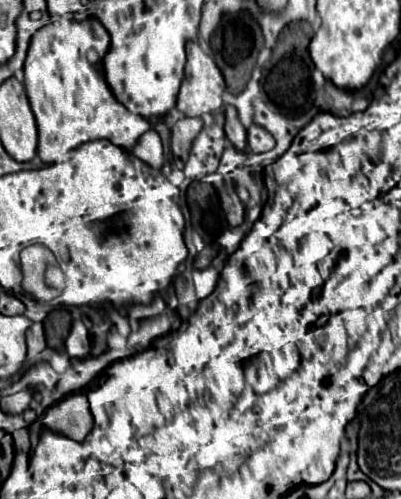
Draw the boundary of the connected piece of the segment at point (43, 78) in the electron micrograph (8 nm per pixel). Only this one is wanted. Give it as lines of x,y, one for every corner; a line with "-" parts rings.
97,18
87,20
59,20
49,26
43,26
43,30
37,30
31,38
27,60
25,60
25,90
29,96
31,110
37,120
39,128
39,146
37,156
45,164
65,162
67,156
71,156
77,146
89,142
89,140
109,140
117,146
123,146
125,150
131,150
139,136
151,128
151,124
141,118
139,114
131,114
111,92
105,80
103,72
103,58
111,48
111,36
107,34
105,26

